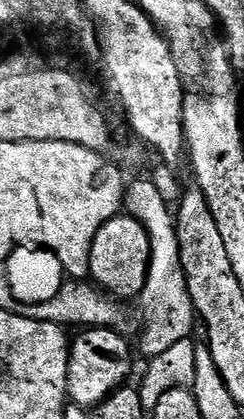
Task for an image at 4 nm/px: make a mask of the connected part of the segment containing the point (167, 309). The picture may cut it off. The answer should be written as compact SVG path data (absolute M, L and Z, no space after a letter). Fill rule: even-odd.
M134 180L124 188L125 215L136 218L150 235L150 266L146 288L140 297L142 312L146 315L146 333L142 336L142 352L146 358L164 354L176 342L187 339L196 324L194 303L188 294L186 275L180 262L176 216L166 205L162 192L150 180Z

